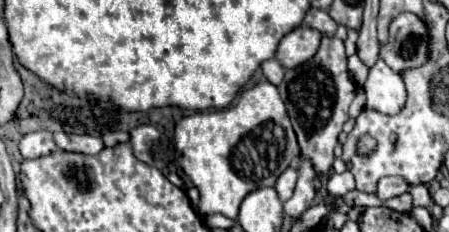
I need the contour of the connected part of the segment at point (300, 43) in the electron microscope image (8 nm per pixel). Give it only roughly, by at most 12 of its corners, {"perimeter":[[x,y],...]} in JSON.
{"perimeter":[[301,25],[281,39],[275,59],[285,69],[317,53],[319,31]]}

